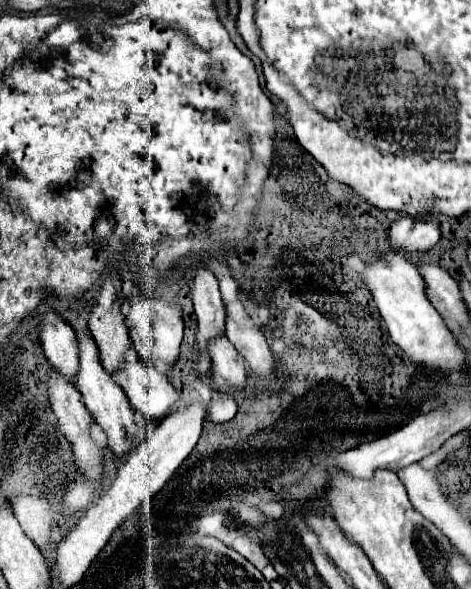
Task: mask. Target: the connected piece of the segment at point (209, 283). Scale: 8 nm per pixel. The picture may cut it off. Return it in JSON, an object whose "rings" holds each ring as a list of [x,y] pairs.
{"rings":[[[199,267],[191,289],[193,305],[197,307],[199,329],[225,329],[225,309],[217,285],[217,277],[211,269]]]}

